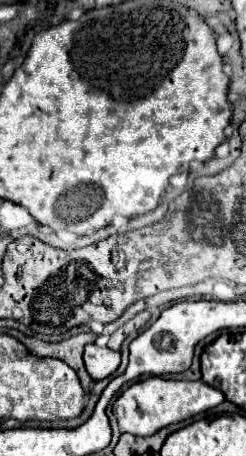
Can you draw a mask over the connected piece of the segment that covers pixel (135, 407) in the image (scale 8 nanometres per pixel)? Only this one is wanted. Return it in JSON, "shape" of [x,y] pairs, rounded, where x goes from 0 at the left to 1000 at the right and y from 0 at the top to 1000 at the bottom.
{"shape":[[[614,825],[589,833],[565,833],[549,842],[533,842],[459,886],[459,908],[476,917],[476,930],[492,939],[492,947],[524,947],[549,956],[614,956],[638,943],[711,930],[711,925],[744,925],[760,917],[785,917],[809,904],[833,904],[850,895],[874,895],[882,886],[898,886],[915,877],[907,860],[801,833],[801,838],[768,838],[768,833],[663,833],[646,825]]]}

